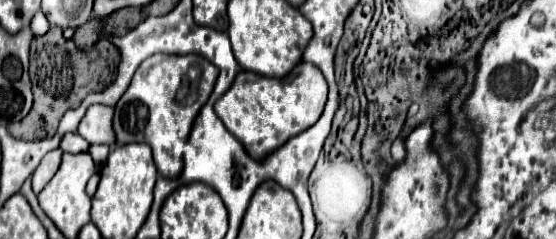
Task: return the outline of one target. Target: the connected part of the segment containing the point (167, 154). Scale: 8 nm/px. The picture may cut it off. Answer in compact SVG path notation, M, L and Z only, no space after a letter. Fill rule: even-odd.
M152 55L142 61L126 93L114 107L116 143L148 143L162 177L174 179L182 171L182 153L200 107L208 101L218 67L198 55Z

